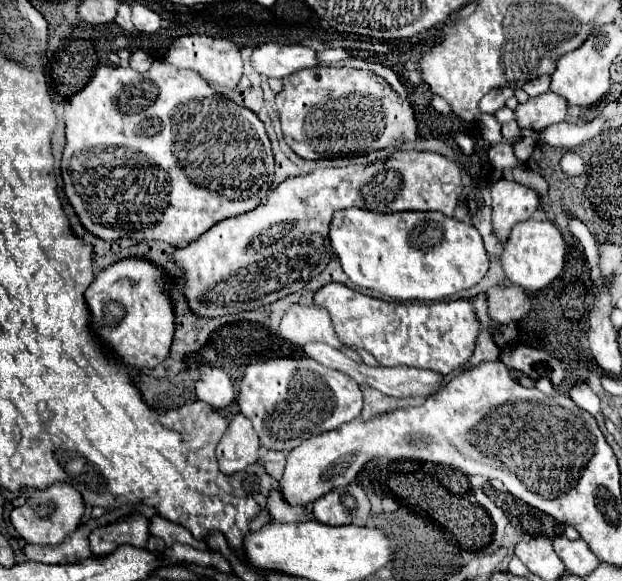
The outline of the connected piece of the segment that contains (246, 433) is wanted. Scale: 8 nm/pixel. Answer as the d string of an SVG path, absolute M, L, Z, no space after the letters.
M243 415L233 417L225 435L217 445L217 461L221 473L237 473L259 459L259 437L251 421Z

